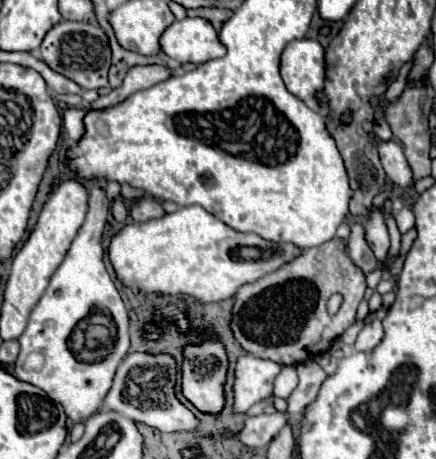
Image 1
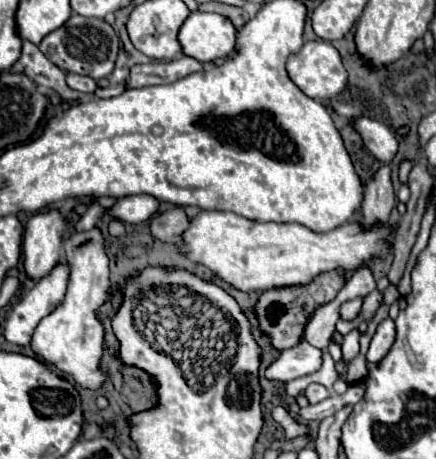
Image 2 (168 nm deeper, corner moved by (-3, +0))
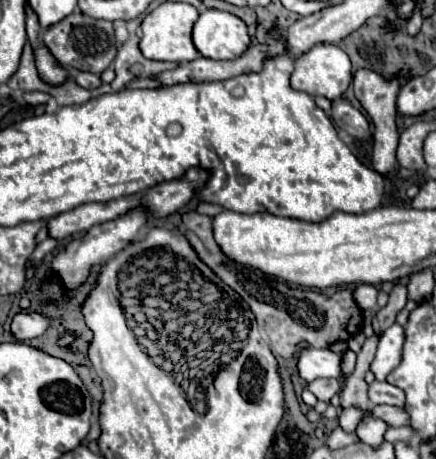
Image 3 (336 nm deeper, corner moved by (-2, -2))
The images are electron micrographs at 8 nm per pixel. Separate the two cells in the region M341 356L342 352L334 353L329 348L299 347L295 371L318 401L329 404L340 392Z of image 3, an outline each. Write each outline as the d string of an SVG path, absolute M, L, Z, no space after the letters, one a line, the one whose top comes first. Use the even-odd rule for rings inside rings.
M305 346L299 347L297 353L297 368L303 383L308 384L319 378L339 379L341 375L341 356L342 352L332 352L329 348L321 349Z
M319 378L304 386L317 397L318 401L330 403L331 398L340 392L340 380L335 378Z

